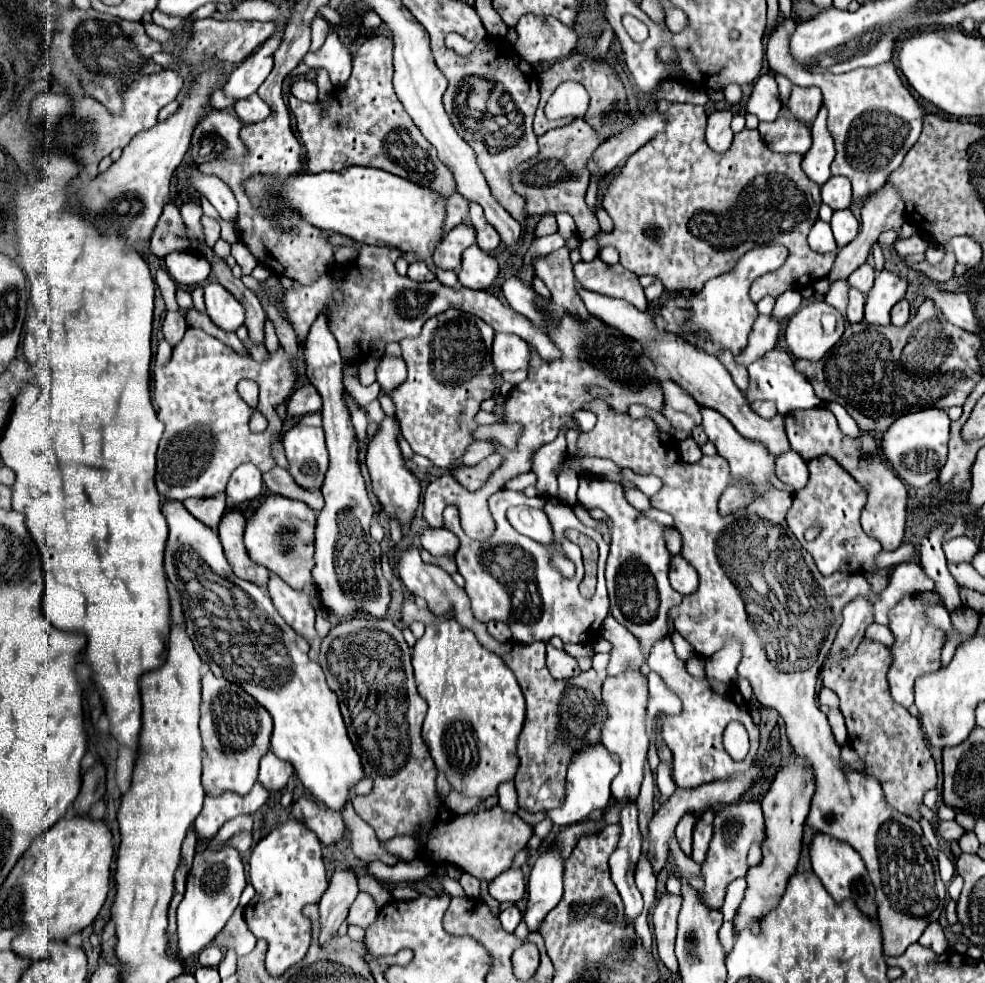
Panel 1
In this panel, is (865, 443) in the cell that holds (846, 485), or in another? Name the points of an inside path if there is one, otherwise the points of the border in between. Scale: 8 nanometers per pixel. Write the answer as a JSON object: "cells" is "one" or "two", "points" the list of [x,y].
{"cells":"two","points":[[816,458],[821,455],[832,457],[865,490],[867,502],[860,516],[861,522]]}

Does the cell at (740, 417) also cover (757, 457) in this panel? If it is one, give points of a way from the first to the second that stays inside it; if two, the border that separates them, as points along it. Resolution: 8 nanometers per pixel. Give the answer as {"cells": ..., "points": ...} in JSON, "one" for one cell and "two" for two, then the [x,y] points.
{"cells":"two","points":[[702,408],[714,409],[721,413],[723,417],[729,419],[733,427],[743,437],[764,443],[768,452],[772,453],[772,456],[776,458]]}

